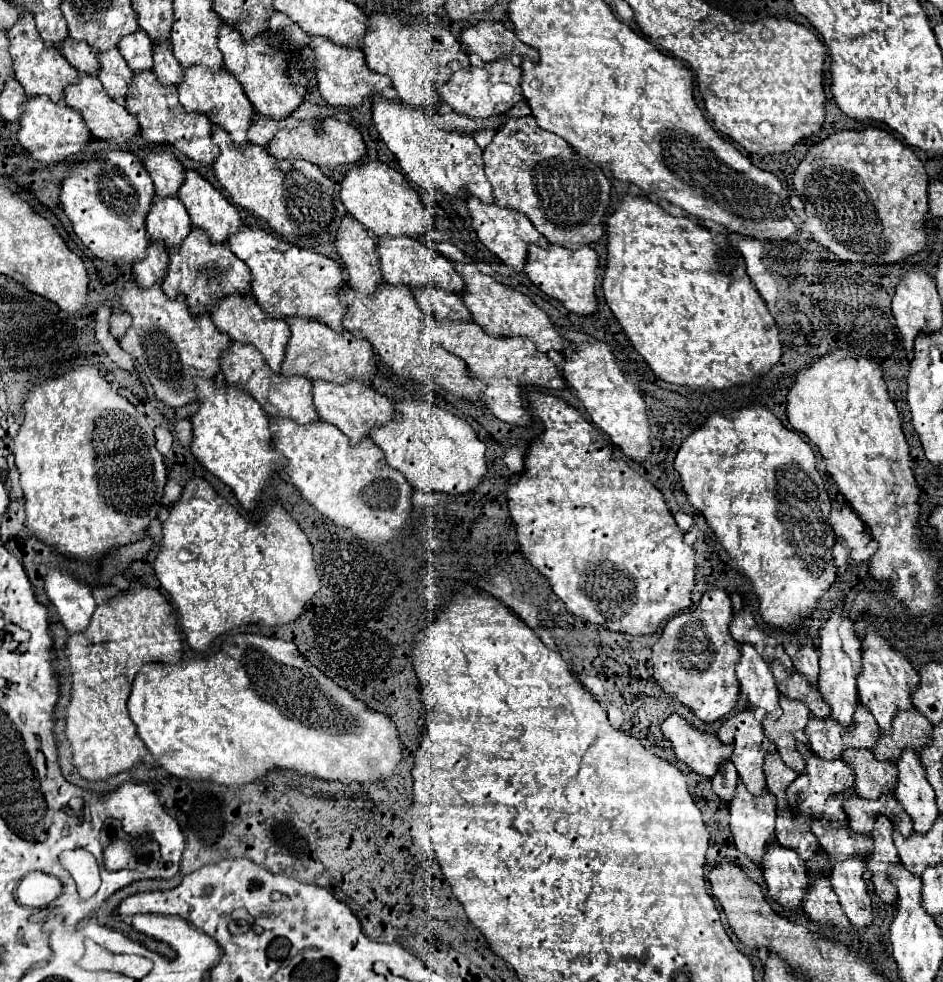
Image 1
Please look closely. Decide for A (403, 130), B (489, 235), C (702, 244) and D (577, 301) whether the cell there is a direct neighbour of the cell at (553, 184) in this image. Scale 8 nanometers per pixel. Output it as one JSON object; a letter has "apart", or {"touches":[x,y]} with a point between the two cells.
{"A":{"touches":[487,178]},"B":{"touches":[528,220]},"C":{"touches":[605,223]},"D":{"touches":[569,248]}}

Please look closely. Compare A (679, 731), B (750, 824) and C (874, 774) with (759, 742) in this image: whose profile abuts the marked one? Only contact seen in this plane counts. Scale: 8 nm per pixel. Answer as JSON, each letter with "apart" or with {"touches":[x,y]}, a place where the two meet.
{"A":{"touches":[727,745]},"B":{"touches":[751,792]},"C":"apart"}

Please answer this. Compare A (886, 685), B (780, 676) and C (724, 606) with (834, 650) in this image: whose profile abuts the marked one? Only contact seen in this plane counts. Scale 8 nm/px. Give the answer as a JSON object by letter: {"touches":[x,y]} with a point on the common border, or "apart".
{"A":{"touches":[860,672]},"B":{"touches":[824,700]},"C":"apart"}

